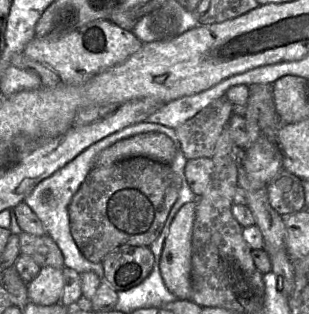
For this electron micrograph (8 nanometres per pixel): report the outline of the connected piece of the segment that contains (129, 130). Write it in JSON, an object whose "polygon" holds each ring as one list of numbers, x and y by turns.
{"polygon":[[140,122,131,126,128,126,121,131,114,133,101,141,95,143,90,146,84,152,82,152,79,156,77,156,73,161,68,163,62,169,57,171,51,177,40,182,32,192,24,199,23,202,28,204,28,206,33,210,33,212,38,216,41,222,44,225,44,228,47,231,47,234,57,243,60,248,63,257,64,257,64,269,73,269,77,271,79,274,84,272,92,271,95,272,101,280,103,280,103,264,102,262,93,263,86,259,84,255,81,253,79,248,77,247,70,230,70,218,67,214,66,207,58,207,57,196,72,196,77,187,80,188,81,184,85,181,87,175,94,168,95,159,100,152,114,143,138,135,142,133,161,133,166,135,174,144,175,148,175,157,173,161,169,164,172,171,180,178,181,180,181,189,178,196,177,201,173,205,167,220,164,226,170,226,175,215,179,211,179,209,186,203,192,202,195,199,199,198,195,196,195,194,190,189,186,177,185,177,185,165,187,163,187,158,185,157,179,139,174,129,170,127,166,127,164,125,155,124,155,123,147,123]]}

